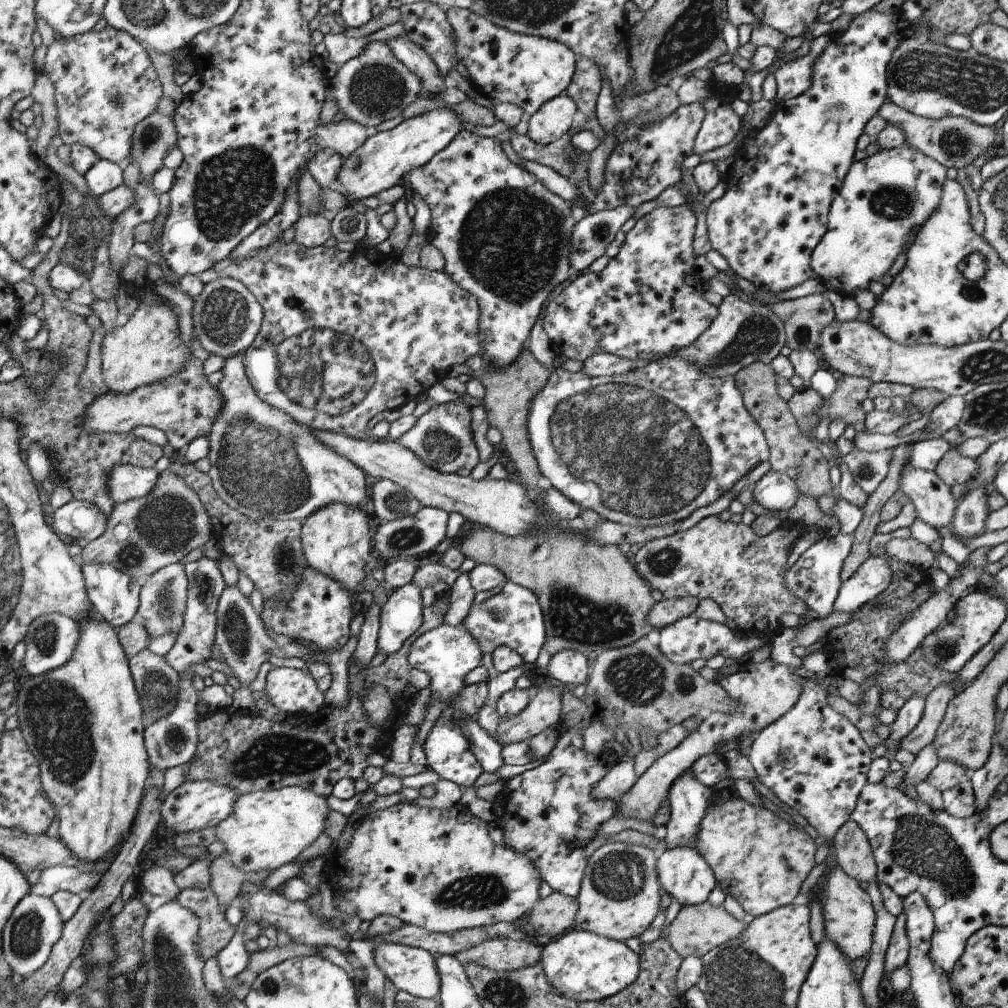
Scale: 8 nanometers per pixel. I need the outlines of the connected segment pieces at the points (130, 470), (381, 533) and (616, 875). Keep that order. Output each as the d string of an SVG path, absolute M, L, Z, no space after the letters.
M115 464L107 474L107 491L115 504L139 499L154 488L159 476L154 467Z
M420 507L415 515L380 523L374 534L375 556L382 563L398 559L416 562L428 559L430 552L446 538L448 515L445 510L436 507Z
M612 842L598 848L587 858L574 928L622 942L639 937L660 912L657 859L654 849L642 845Z

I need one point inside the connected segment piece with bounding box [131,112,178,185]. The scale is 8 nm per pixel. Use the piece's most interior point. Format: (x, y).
(156, 134)

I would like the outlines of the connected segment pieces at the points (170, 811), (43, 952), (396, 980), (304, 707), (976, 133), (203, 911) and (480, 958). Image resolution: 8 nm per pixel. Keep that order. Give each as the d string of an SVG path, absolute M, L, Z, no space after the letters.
M190 781L179 785L170 792L161 806L161 822L166 830L173 830L175 834L196 832L202 828L217 826L230 816L239 794L229 786L214 781Z
M30 893L18 902L4 927L4 960L10 965L14 976L27 978L48 960L64 925L51 897Z
M378 941L373 948L376 966L386 978L400 991L406 991L413 997L433 999L438 997L441 978L438 974L435 958L431 952L420 947L409 947L400 943Z
M276 667L268 673L265 689L270 702L282 713L286 712L288 715L295 716L296 713L304 712L312 716L324 704L324 692L319 690L318 684L314 684L309 671Z
M890 101L884 103L877 113L888 125L895 125L904 131L906 144L933 158L947 169L950 167L961 169L971 165L980 154L985 154L987 150L993 148L992 144L996 140L995 127L975 126L975 122L964 117L929 119L901 109Z
M187 888L178 891L176 900L199 918L197 950L206 962L230 942L236 927L228 923L215 892L209 888Z
M494 938L458 953L455 958L463 966L475 962L491 969L517 971L540 961L543 948L543 941L533 943L526 939L517 941Z

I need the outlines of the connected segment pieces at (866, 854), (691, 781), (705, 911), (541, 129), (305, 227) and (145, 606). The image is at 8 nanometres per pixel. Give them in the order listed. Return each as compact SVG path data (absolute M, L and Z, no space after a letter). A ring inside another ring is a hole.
M845 822L833 836L838 866L860 884L871 883L877 878L877 864L872 845L857 822Z
M691 770L683 773L670 787L671 815L664 841L668 849L695 848L699 826L711 802L712 791L702 786Z
M708 901L699 905L682 907L676 918L667 928L667 941L683 958L695 956L702 958L709 950L735 939L747 926L746 921L739 921L731 916L724 907L714 907Z
M555 96L545 102L529 119L526 136L538 145L549 145L573 132L577 104L567 96Z
M310 214L300 217L294 226L295 241L308 248L319 247L333 236L331 222L323 214Z
M174 563L167 567L157 570L154 574L151 574L150 580L148 580L143 586L141 586L140 593L140 606L136 614L137 621L149 632L150 638L164 636L164 634L179 634L183 627L183 618L185 615L185 608L187 607L187 588L189 585L184 565Z

